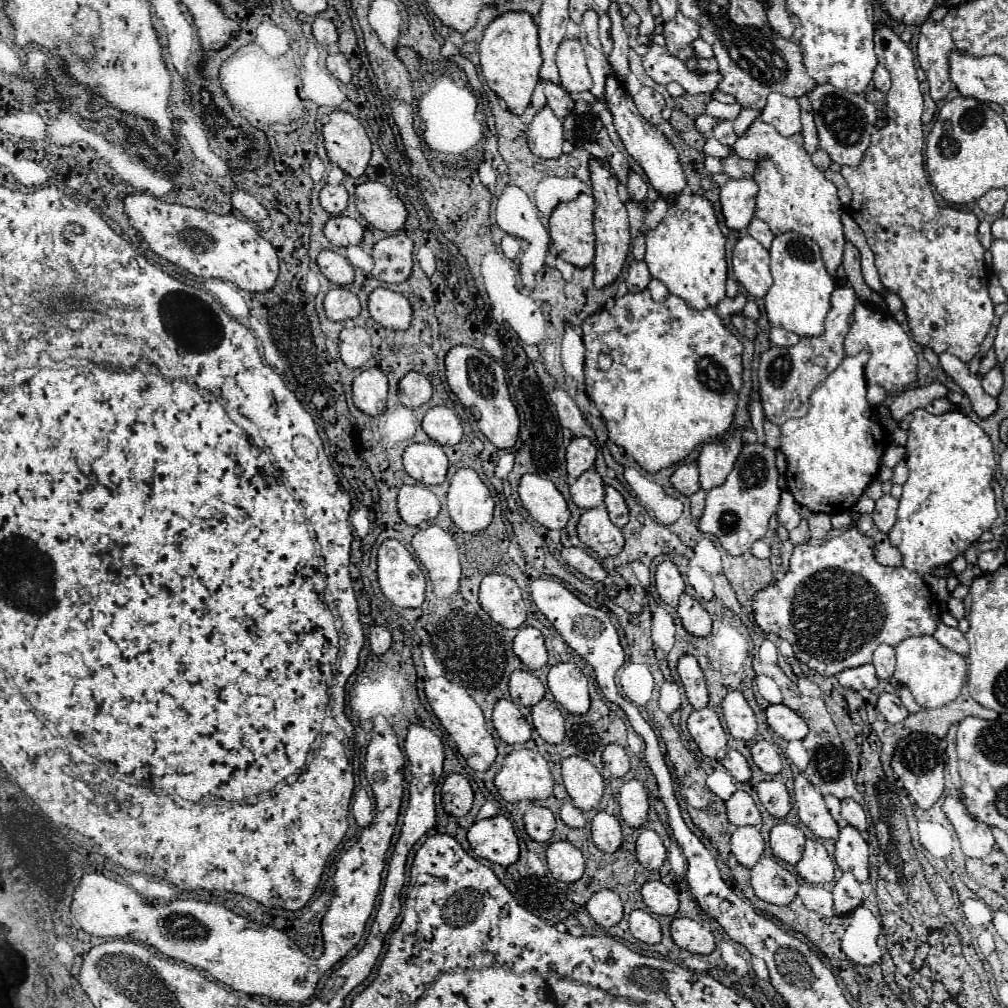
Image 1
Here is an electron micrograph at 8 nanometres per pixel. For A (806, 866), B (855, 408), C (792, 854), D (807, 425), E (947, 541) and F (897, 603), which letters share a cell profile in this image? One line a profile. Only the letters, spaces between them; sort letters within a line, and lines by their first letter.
A
B D
C
E
F

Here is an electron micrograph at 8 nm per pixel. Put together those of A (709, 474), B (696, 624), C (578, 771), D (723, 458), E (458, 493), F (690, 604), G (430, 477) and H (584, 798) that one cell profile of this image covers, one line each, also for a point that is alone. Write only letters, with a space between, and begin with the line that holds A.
A D
B F
C H
E
G

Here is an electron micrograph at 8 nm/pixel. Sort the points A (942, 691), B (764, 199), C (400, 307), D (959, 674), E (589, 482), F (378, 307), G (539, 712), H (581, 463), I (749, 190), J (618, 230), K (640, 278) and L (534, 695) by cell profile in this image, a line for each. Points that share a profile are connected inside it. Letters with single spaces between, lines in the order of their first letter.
A D
B
C F
E
G
H
I
J
K
L

